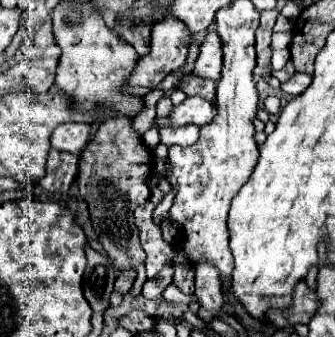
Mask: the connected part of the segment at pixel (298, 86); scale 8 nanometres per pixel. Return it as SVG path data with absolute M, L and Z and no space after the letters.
M294 73L294 77L292 77L290 81L286 81L286 83L282 83L282 85L280 85L280 89L282 89L284 93L288 93L288 95L296 97L296 95L300 95L300 93L310 85L310 81L312 81L312 77L310 77L310 75Z

